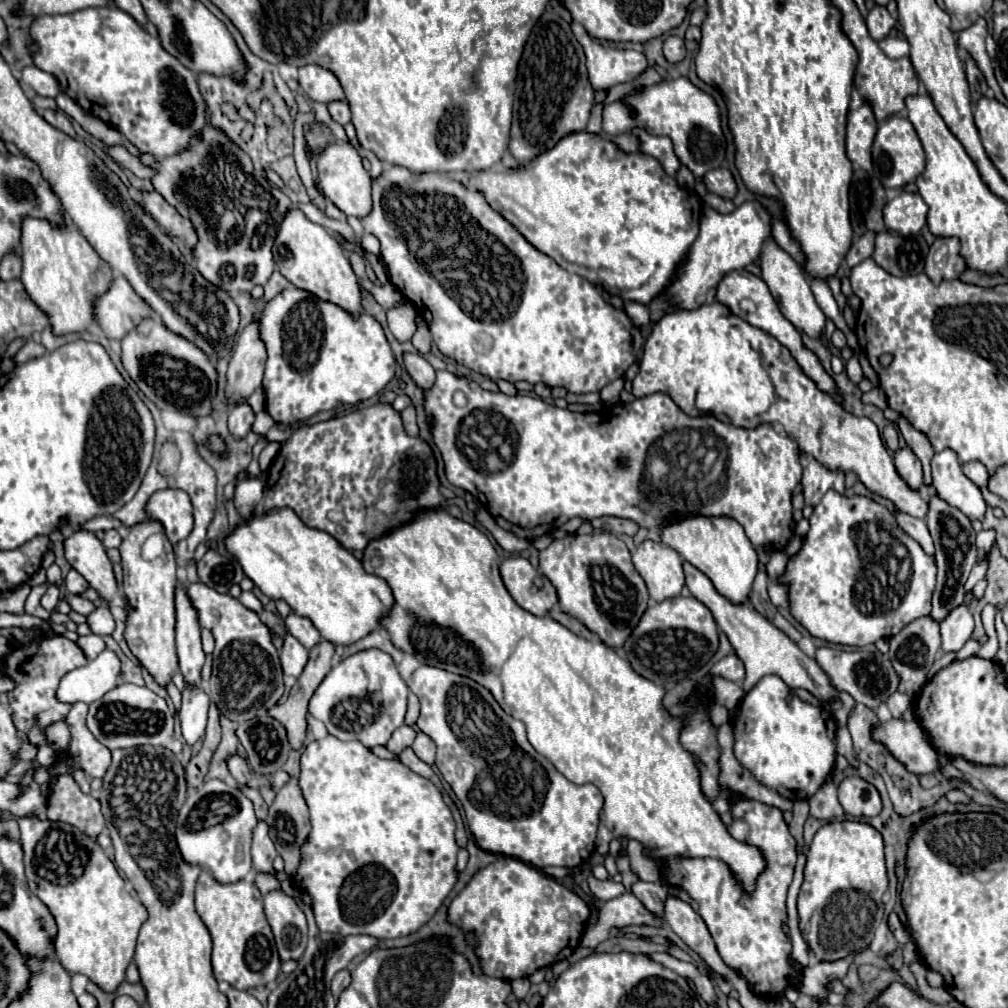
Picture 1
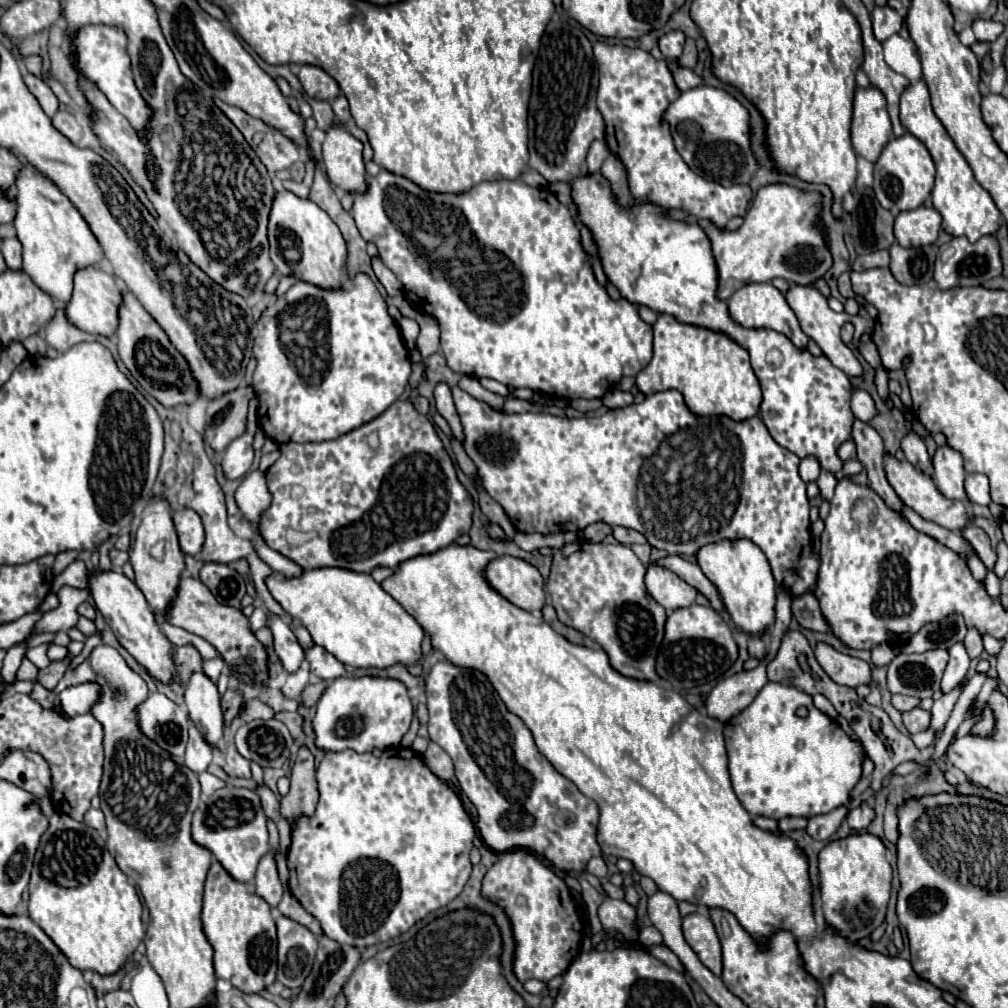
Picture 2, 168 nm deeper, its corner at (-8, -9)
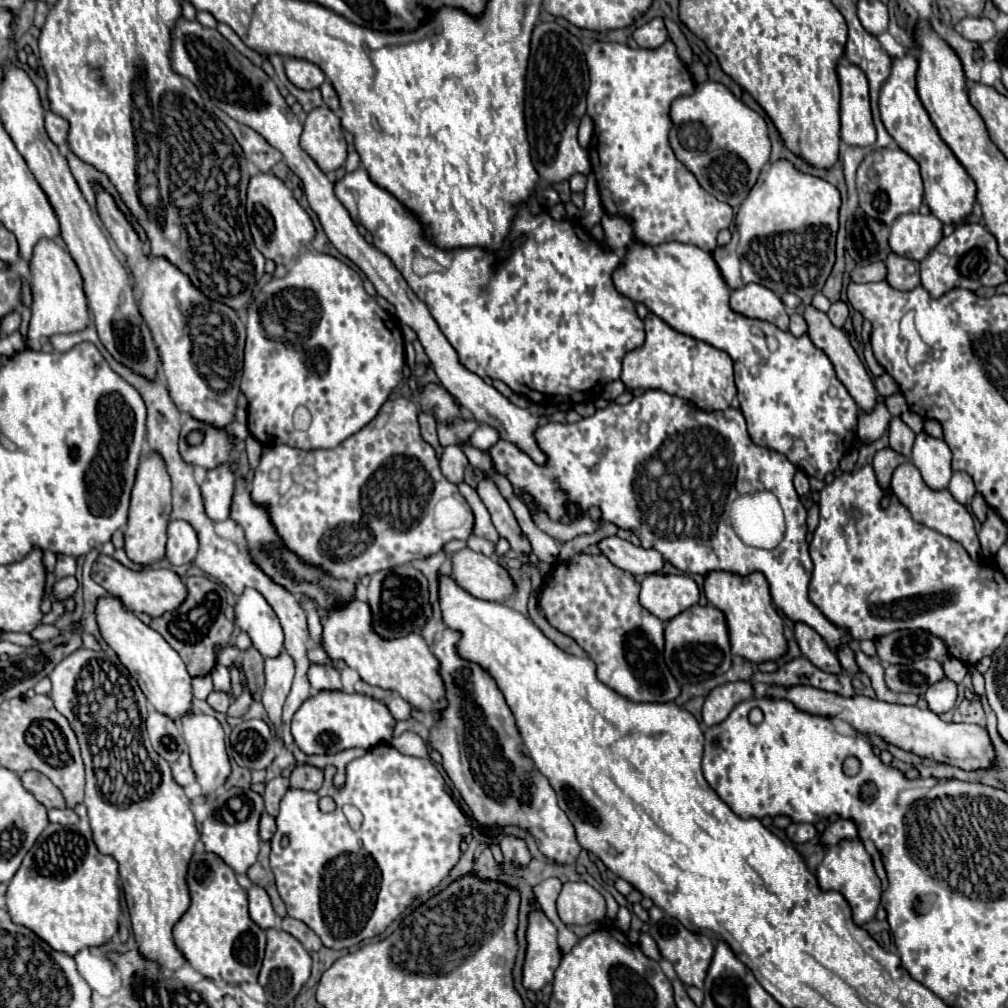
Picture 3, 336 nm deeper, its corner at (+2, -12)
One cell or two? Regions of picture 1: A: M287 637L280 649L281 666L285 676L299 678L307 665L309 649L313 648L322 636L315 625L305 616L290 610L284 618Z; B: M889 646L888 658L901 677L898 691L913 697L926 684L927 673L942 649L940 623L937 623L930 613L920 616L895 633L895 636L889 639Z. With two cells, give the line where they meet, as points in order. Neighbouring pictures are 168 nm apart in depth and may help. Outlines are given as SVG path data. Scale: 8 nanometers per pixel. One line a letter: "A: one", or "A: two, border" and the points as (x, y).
A: two, border (288, 633), (298, 641), (307, 651)
B: one

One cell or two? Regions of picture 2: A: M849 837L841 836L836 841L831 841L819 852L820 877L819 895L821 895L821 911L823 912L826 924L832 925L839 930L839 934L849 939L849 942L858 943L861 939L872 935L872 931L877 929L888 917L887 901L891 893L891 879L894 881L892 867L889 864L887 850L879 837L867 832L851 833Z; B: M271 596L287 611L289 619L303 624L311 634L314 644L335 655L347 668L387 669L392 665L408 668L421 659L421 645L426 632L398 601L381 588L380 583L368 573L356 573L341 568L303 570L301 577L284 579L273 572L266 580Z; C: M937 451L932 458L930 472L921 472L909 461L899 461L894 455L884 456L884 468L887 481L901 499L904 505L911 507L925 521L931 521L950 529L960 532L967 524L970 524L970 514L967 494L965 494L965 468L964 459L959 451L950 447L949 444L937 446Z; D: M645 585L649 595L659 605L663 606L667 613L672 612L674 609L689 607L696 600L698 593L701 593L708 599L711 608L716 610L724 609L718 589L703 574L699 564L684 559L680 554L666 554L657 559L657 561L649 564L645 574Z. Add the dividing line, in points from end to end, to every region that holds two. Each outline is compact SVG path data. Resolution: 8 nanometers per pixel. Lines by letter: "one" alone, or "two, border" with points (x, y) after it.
A: one
B: one
C: two, border (930, 472), (935, 486), (945, 496), (964, 500), (967, 503)
D: two, border (654, 563), (660, 564), (676, 573), (698, 592)

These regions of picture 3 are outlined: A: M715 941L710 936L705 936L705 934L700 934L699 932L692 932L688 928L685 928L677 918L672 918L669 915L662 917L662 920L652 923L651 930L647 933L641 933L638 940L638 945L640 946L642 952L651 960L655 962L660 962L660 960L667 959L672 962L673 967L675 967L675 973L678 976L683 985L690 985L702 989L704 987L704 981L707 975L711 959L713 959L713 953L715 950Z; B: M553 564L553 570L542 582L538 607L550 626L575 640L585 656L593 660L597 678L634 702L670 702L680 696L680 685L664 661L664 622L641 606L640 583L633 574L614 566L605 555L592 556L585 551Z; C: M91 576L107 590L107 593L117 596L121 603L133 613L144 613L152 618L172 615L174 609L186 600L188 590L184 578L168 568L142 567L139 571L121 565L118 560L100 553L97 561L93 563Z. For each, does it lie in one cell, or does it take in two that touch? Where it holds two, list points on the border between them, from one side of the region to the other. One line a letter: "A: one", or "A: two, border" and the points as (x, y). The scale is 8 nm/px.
A: two, border (648, 932), (656, 945), (663, 957)
B: one
C: one

